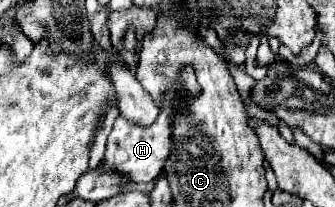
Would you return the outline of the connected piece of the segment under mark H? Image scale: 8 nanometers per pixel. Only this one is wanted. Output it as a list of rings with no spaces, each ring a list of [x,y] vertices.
[[[168,91],[168,101],[164,103],[162,113],[158,115],[158,119],[148,129],[126,121],[122,115],[114,121],[112,131],[108,135],[104,160],[102,161],[104,167],[116,169],[116,173],[120,173],[122,177],[136,181],[136,183],[148,183],[160,175],[160,171],[162,171],[162,167],[170,155],[170,149],[172,149],[172,141],[170,141],[170,137],[172,137],[170,135],[172,95],[174,93]]]

